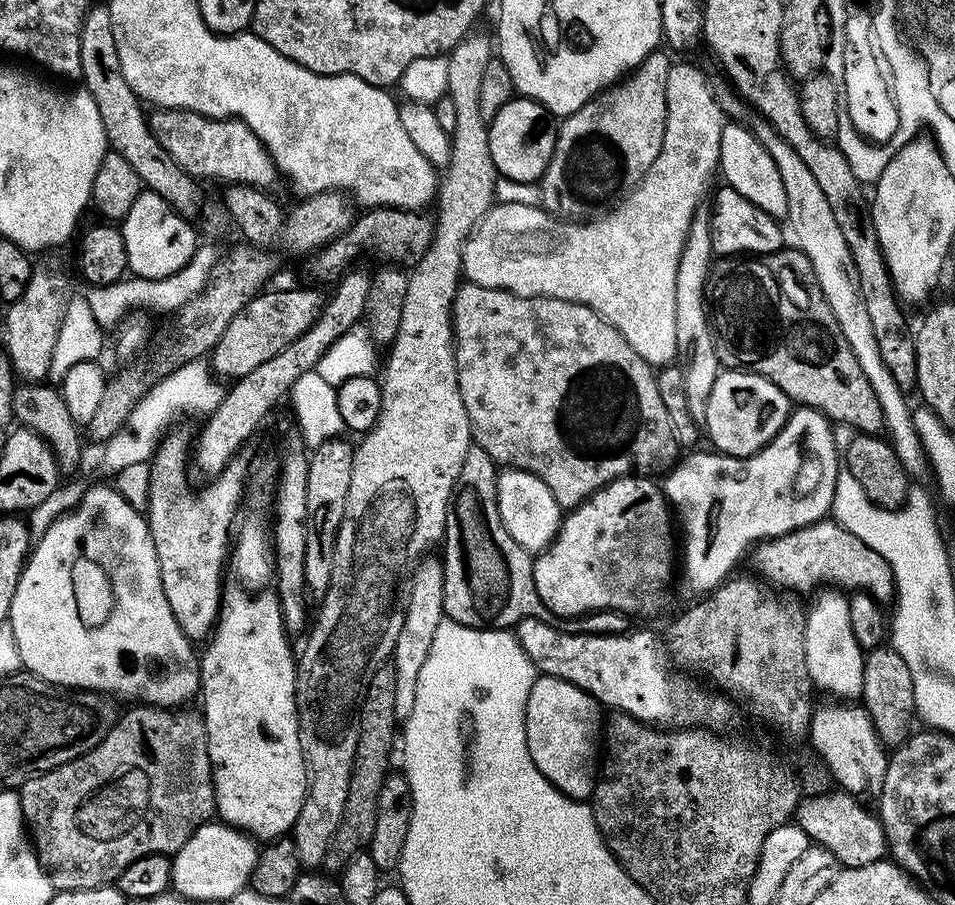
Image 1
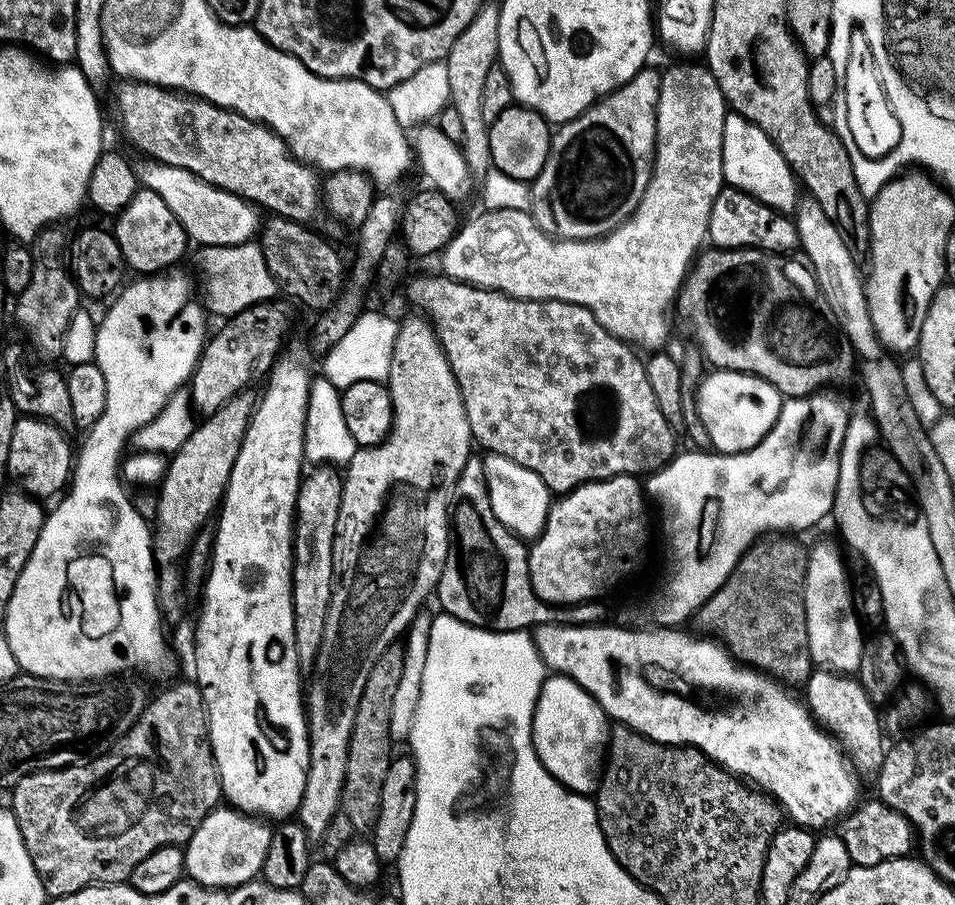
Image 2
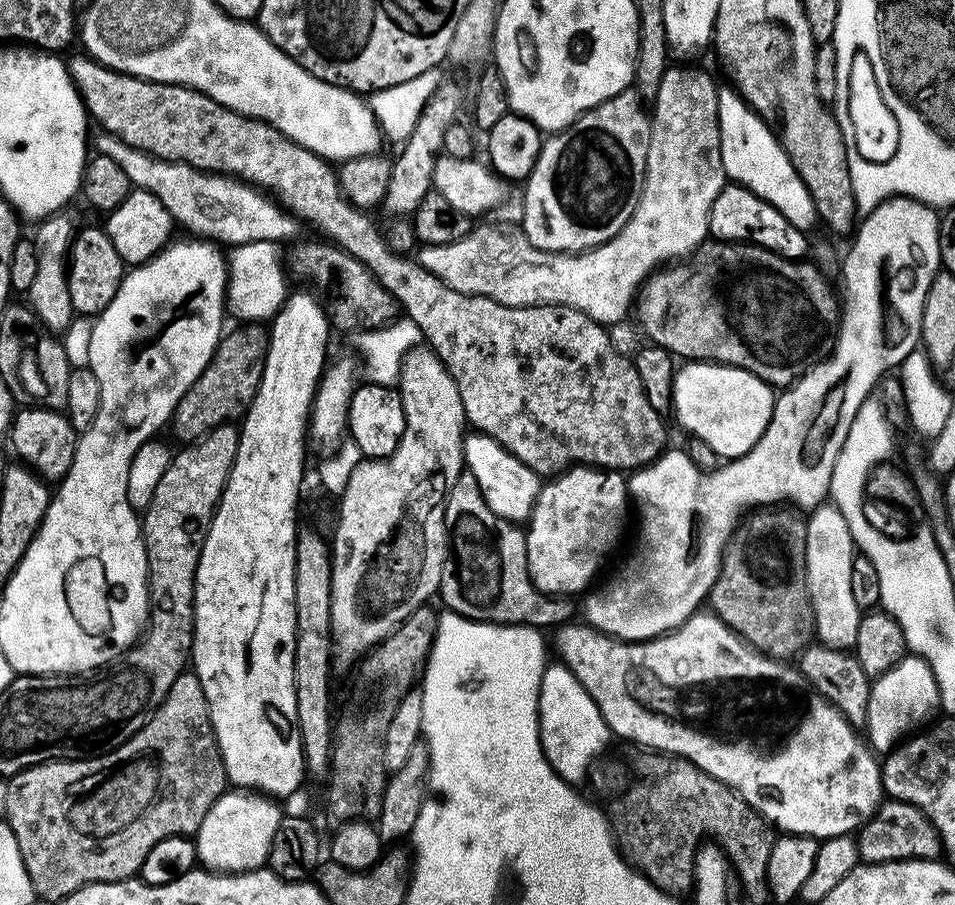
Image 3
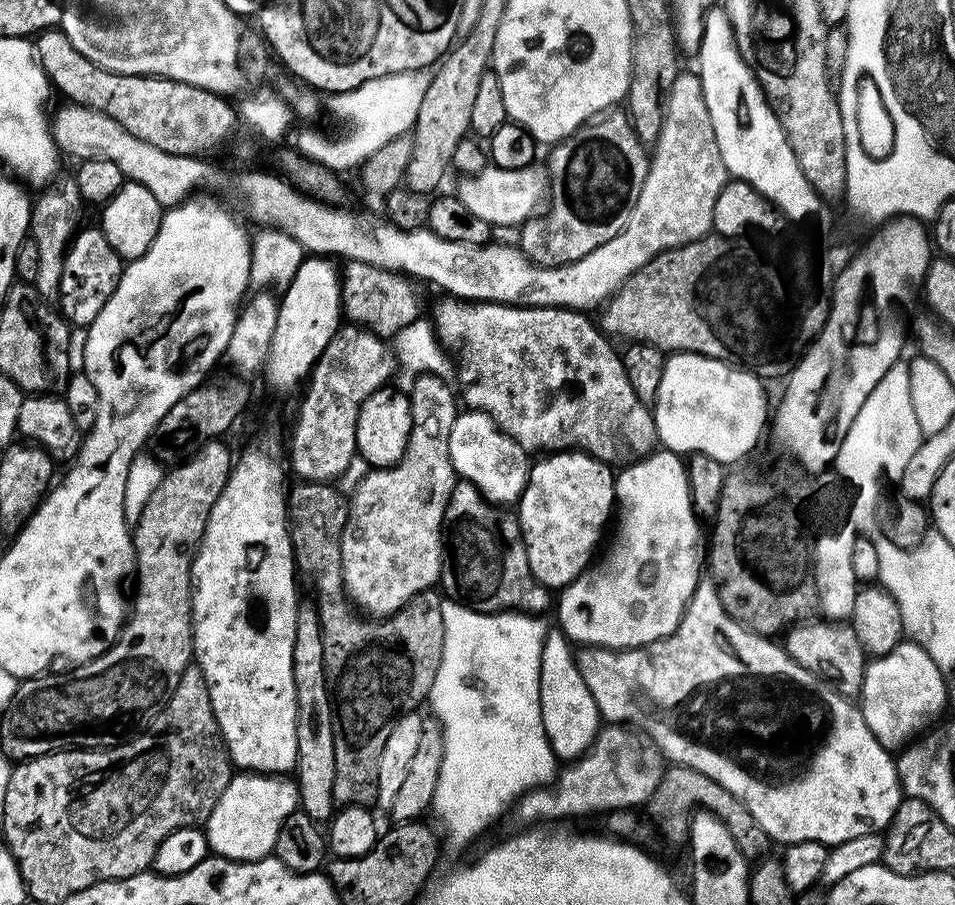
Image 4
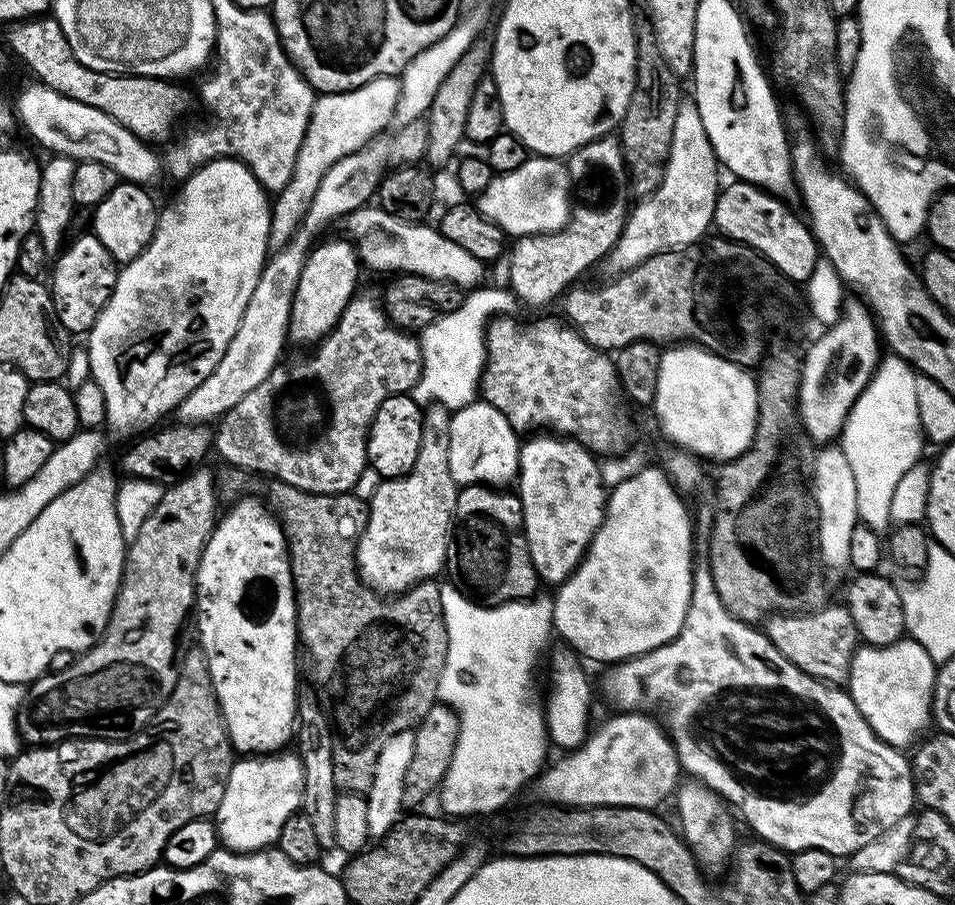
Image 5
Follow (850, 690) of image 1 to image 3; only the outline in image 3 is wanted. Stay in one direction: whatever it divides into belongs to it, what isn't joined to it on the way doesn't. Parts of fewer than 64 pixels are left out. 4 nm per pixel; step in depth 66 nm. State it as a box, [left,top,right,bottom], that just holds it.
[806,502,862,650]

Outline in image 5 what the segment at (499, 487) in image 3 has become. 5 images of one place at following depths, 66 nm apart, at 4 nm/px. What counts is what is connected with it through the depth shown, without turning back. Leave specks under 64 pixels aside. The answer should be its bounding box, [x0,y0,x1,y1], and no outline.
[450,402,521,486]

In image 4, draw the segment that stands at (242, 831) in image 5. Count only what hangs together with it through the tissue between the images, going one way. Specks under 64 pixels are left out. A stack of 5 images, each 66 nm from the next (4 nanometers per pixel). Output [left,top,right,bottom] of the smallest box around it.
[206,774,298,862]

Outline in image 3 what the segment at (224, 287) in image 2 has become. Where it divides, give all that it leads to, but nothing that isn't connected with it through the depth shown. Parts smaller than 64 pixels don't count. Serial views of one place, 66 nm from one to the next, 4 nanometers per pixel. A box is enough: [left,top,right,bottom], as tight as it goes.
[225,240,288,322]

